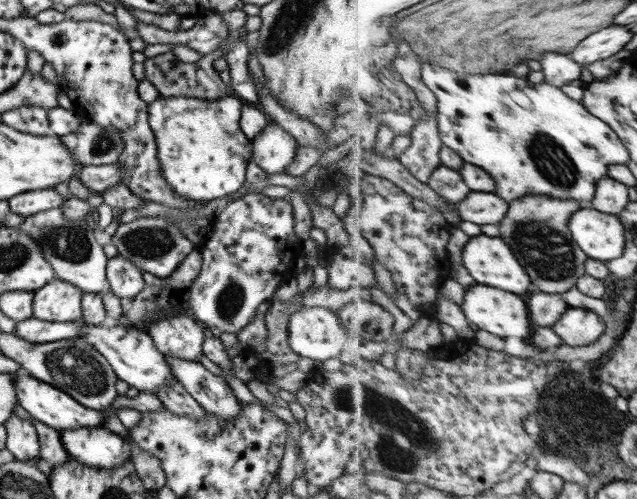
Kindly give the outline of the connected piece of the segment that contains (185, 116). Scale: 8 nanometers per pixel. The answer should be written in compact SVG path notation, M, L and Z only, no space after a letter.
M185 96L157 97L147 104L148 125L155 138L155 156L165 184L183 200L209 202L213 198L228 196L241 188L245 180L245 166L251 158L246 148L245 134L239 128L241 101L237 97L221 96L217 100L199 100Z

